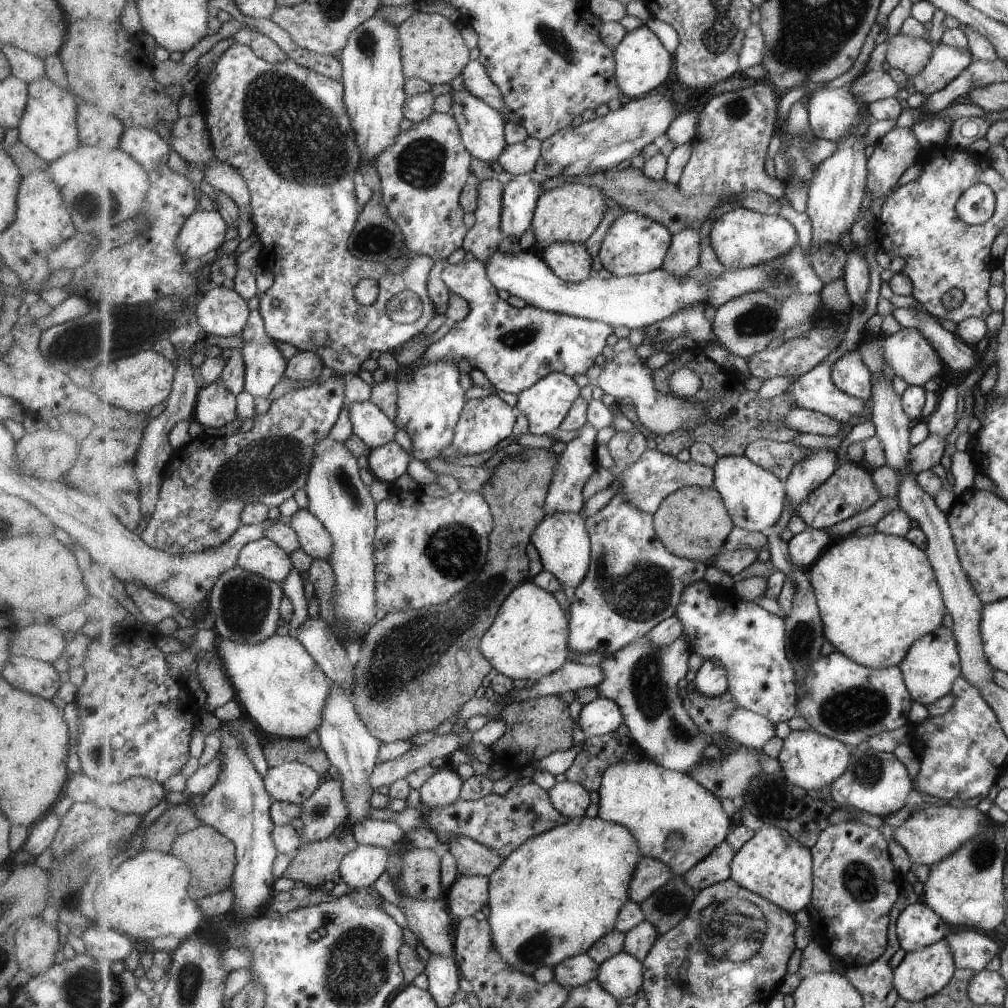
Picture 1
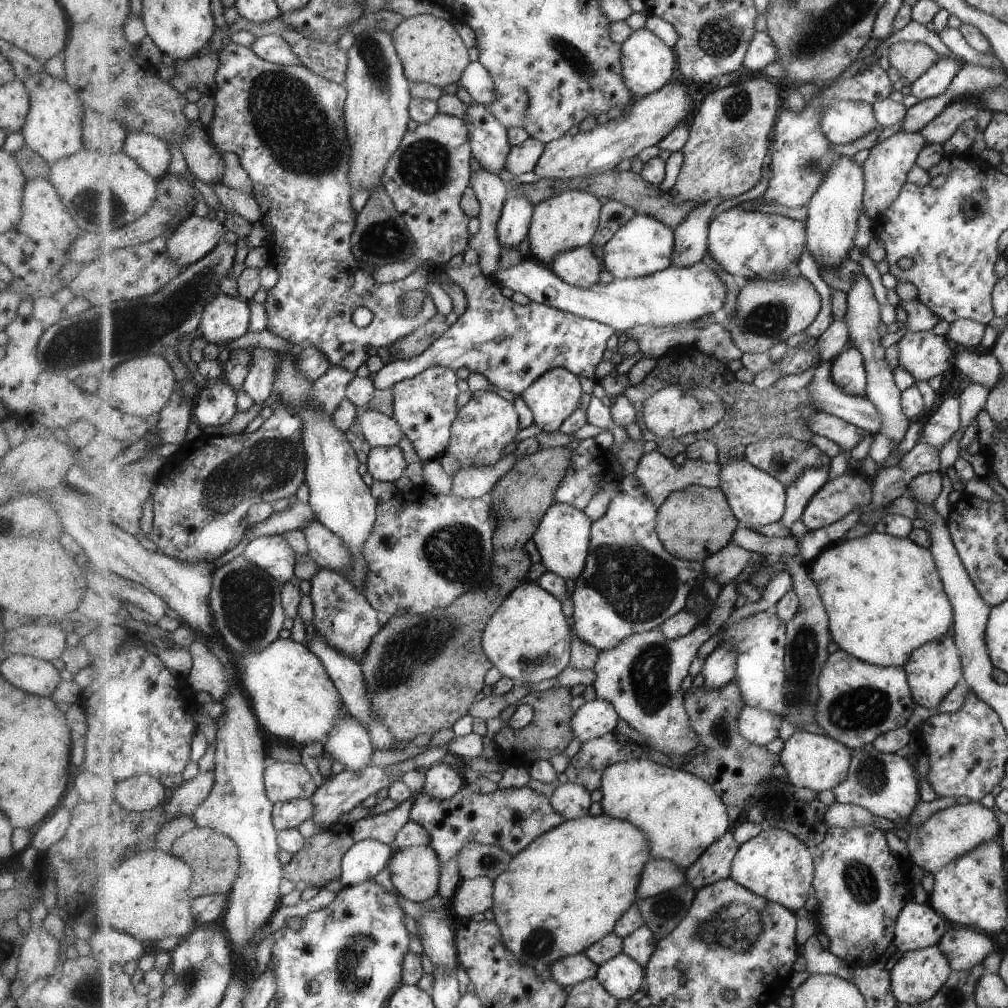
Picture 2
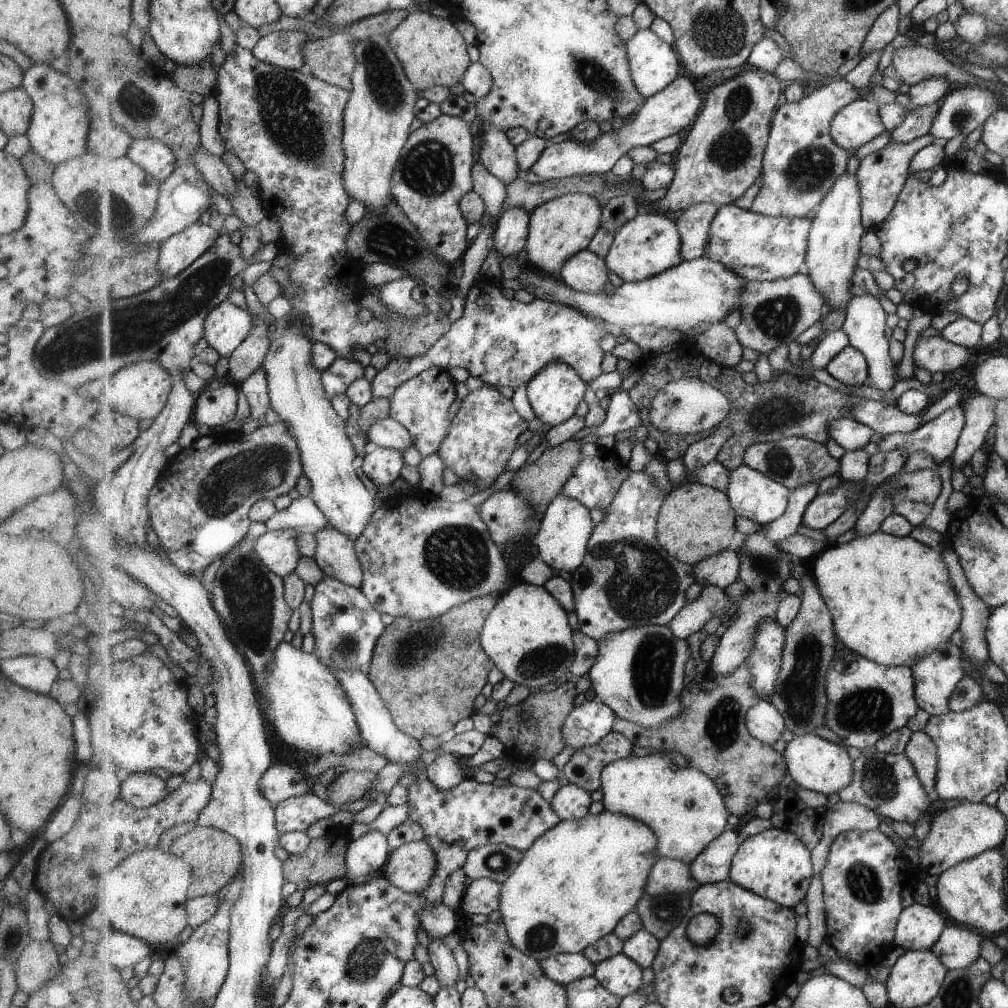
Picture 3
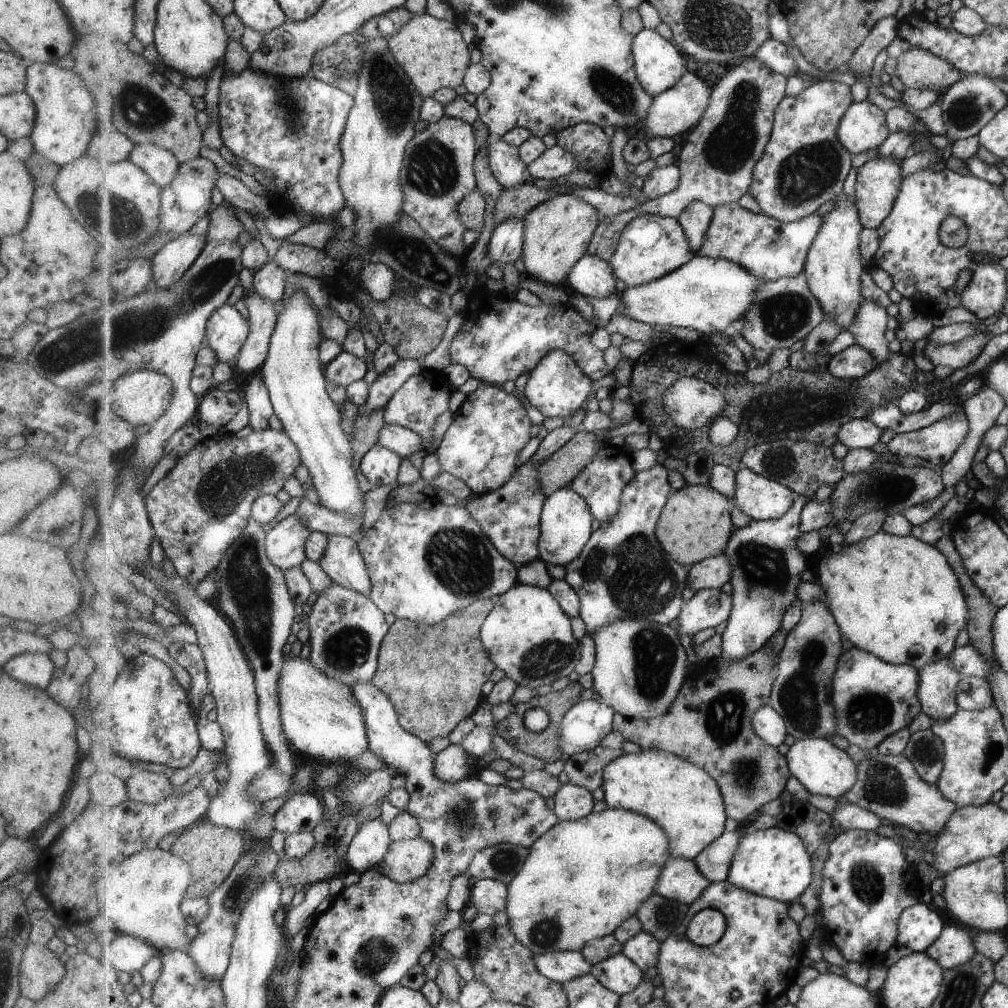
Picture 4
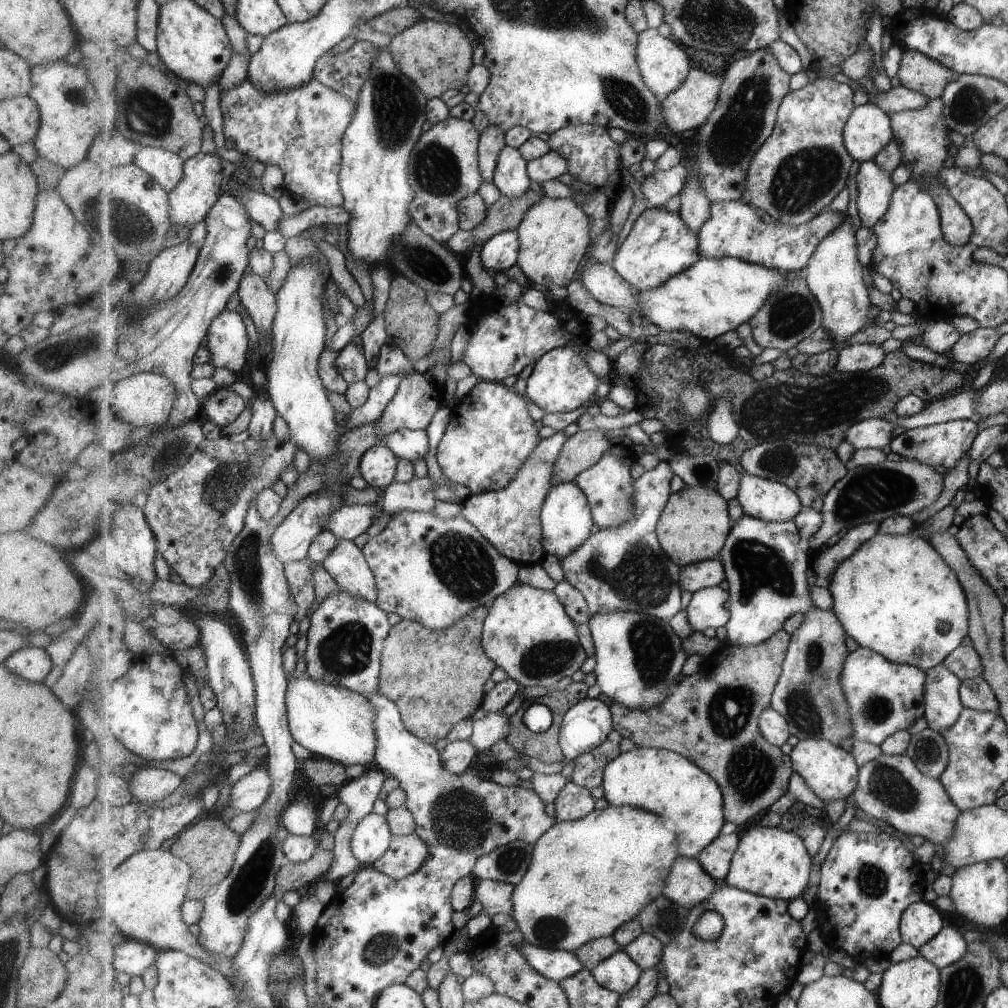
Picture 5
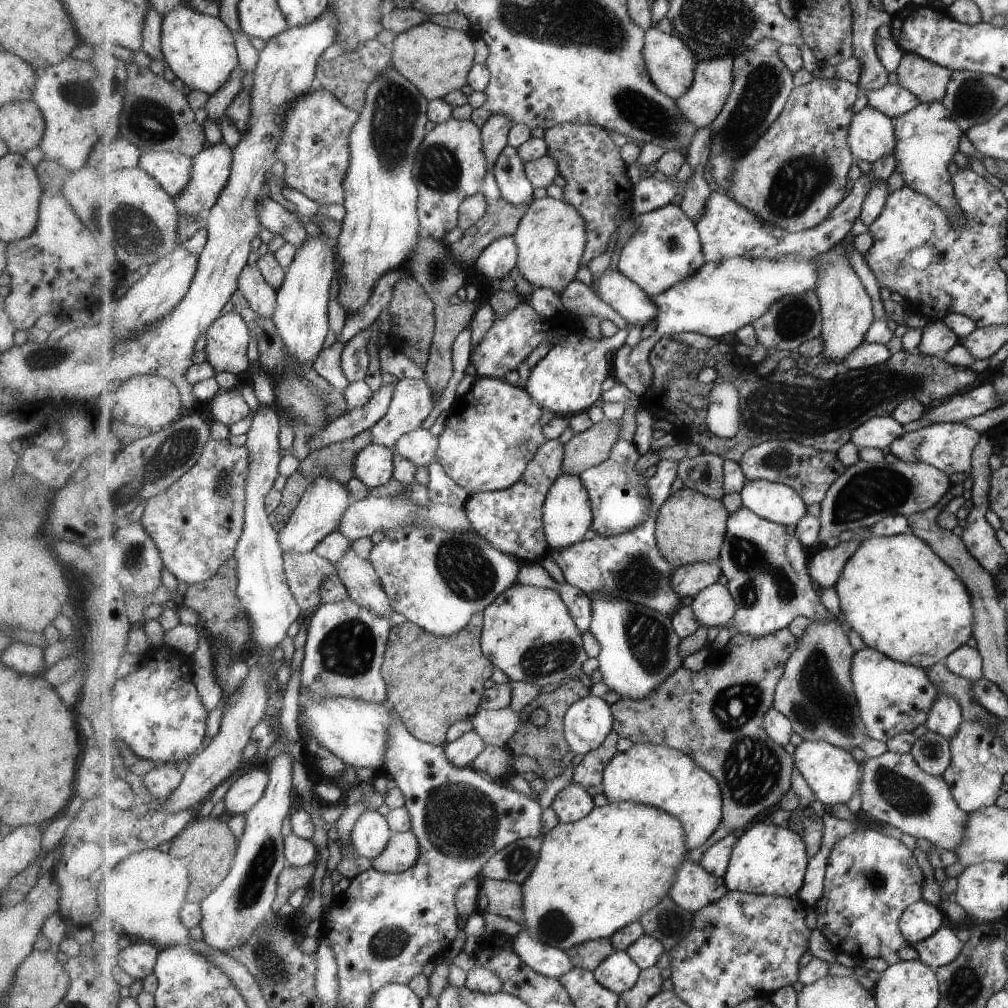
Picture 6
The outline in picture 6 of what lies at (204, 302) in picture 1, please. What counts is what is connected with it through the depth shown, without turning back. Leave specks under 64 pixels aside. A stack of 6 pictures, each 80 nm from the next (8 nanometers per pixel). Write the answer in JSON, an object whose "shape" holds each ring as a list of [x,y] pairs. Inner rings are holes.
{"shape":[[[237,311],[220,316],[215,322],[207,329],[206,337],[207,343],[205,351],[208,354],[208,361],[215,367],[217,372],[229,371],[233,374],[243,374],[245,370],[249,371],[249,350],[250,328],[248,322],[245,322],[243,316]]]}

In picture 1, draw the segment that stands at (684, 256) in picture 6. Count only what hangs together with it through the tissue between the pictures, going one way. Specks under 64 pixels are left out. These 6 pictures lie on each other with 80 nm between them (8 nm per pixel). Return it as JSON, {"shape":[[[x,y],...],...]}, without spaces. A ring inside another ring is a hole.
{"shape":[[[627,210],[608,230],[598,256],[602,266],[612,275],[624,277],[645,274],[662,268],[668,256],[668,250],[672,246],[673,237],[674,234],[668,227],[660,222]]]}

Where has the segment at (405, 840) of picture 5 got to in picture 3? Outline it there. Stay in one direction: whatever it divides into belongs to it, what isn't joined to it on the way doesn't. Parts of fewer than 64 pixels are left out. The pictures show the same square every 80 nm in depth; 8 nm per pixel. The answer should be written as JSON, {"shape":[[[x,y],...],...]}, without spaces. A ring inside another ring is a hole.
{"shape":[[[421,839],[392,851],[384,866],[384,876],[410,893],[422,893],[431,884],[438,862],[432,846]]]}

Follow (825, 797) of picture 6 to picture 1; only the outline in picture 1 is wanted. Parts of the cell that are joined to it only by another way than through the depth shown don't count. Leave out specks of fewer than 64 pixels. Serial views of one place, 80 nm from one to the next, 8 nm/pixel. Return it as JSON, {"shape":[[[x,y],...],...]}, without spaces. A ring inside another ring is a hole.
{"shape":[[[812,728],[808,731],[791,731],[784,740],[783,749],[777,759],[793,788],[818,791],[823,786],[831,788],[832,784],[846,773],[852,763],[854,750],[851,745]]]}

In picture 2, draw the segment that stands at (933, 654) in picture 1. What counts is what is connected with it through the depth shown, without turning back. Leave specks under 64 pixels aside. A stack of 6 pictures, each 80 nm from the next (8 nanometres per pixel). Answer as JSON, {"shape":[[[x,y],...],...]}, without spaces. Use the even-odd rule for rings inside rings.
{"shape":[[[946,635],[916,648],[904,667],[915,704],[927,708],[931,713],[943,702],[945,696],[955,688],[956,682],[963,676],[960,651],[957,650],[955,641]]]}

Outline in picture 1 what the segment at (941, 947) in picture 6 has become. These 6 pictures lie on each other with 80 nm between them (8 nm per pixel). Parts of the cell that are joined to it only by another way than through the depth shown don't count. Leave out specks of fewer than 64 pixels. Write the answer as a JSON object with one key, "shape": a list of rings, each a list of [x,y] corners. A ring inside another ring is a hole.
{"shape":[[[973,930],[949,932],[945,940],[948,942],[948,949],[952,953],[957,969],[979,972],[999,952],[999,946],[995,940]]]}

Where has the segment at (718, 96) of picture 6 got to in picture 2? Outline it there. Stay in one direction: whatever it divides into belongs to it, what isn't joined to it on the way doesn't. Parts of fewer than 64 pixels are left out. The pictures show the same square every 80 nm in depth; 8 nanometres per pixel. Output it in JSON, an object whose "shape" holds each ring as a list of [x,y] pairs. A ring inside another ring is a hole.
{"shape":[[[669,82],[661,90],[648,94],[625,109],[624,113],[603,126],[597,125],[589,132],[563,136],[548,142],[534,168],[541,179],[570,179],[587,175],[598,175],[613,171],[625,158],[636,158],[646,148],[659,144],[673,130],[686,122],[685,118],[693,110],[693,100],[687,86],[679,82]]]}

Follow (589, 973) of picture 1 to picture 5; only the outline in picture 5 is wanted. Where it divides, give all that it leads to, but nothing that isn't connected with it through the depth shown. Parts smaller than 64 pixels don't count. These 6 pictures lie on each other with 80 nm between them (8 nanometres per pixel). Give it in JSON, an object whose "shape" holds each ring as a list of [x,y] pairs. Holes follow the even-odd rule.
{"shape":[[[527,943],[522,946],[523,954],[537,972],[547,978],[561,982],[568,976],[584,969],[582,960],[574,951],[565,949],[541,948]]]}

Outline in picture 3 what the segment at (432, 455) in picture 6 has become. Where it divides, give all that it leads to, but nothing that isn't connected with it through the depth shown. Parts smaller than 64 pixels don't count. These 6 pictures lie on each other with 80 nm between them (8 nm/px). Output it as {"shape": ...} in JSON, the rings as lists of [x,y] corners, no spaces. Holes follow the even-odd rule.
{"shape":[[[391,417],[368,424],[367,438],[371,447],[389,447],[400,451],[414,446],[415,440],[405,426]]]}

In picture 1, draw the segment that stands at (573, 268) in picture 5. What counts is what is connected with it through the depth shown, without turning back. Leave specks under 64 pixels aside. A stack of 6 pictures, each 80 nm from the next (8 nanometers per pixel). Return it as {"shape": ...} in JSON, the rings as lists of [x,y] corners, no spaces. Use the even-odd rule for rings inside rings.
{"shape":[[[565,182],[556,189],[545,191],[538,202],[532,222],[535,244],[532,249],[544,251],[556,242],[586,243],[606,215],[607,196],[598,188]]]}

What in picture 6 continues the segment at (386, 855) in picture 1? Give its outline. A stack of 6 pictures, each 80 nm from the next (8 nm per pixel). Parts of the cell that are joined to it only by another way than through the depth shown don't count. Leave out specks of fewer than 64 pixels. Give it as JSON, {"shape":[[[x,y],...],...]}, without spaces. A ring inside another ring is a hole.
{"shape":[[[365,811],[354,826],[351,844],[357,855],[373,860],[388,847],[392,833],[387,817]]]}

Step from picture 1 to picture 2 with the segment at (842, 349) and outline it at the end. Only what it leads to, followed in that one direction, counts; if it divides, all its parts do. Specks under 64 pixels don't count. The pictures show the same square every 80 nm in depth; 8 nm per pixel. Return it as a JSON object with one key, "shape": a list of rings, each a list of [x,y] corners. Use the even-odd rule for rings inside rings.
{"shape":[[[835,359],[820,362],[806,388],[812,392],[816,410],[843,418],[873,436],[881,433],[884,420],[878,406],[869,397],[846,396],[835,386],[831,372]]]}

